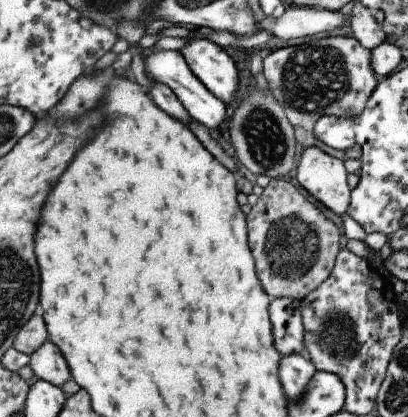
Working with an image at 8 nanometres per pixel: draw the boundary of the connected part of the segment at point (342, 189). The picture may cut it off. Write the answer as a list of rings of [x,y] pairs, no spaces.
[[[308,146],[298,159],[295,169],[300,187],[334,214],[343,216],[350,207],[351,198],[344,162],[318,146]]]

